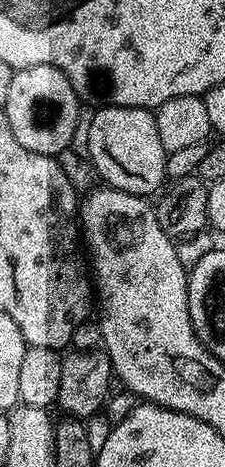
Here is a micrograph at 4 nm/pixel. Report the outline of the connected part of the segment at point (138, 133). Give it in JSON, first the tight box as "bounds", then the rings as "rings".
{"bounds":[87,104,167,196],"rings":[[[105,104],[100,108],[102,110],[92,111],[91,132],[87,135],[87,158],[88,161],[93,161],[98,176],[105,181],[102,183],[106,187],[123,192],[142,196],[153,196],[153,193],[156,195],[167,182],[167,155],[163,143],[159,140],[159,128],[154,111],[144,106]]]}

